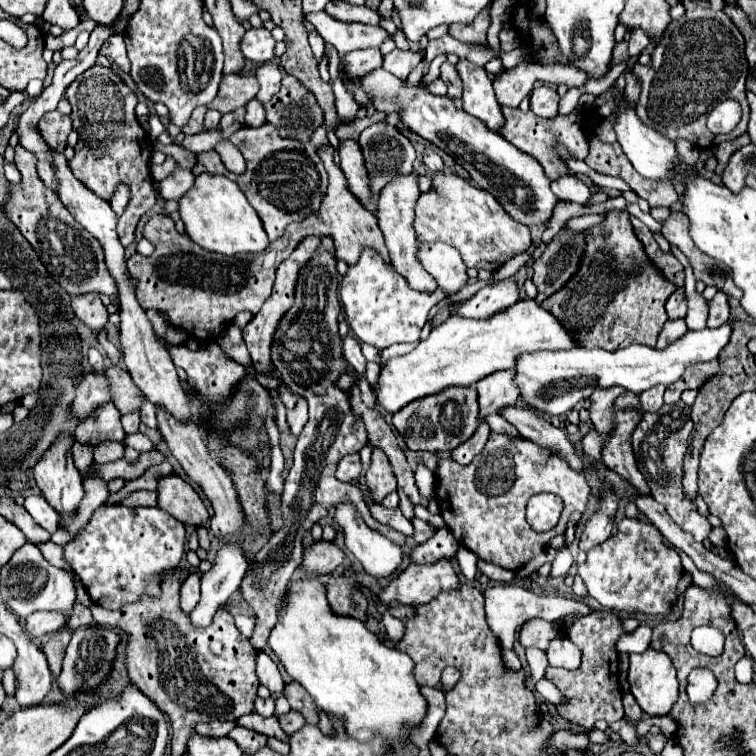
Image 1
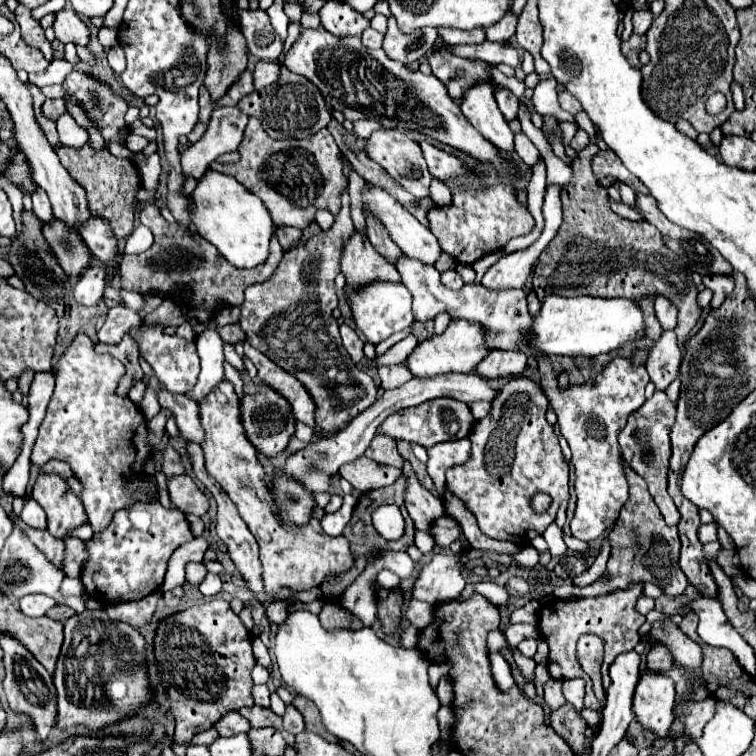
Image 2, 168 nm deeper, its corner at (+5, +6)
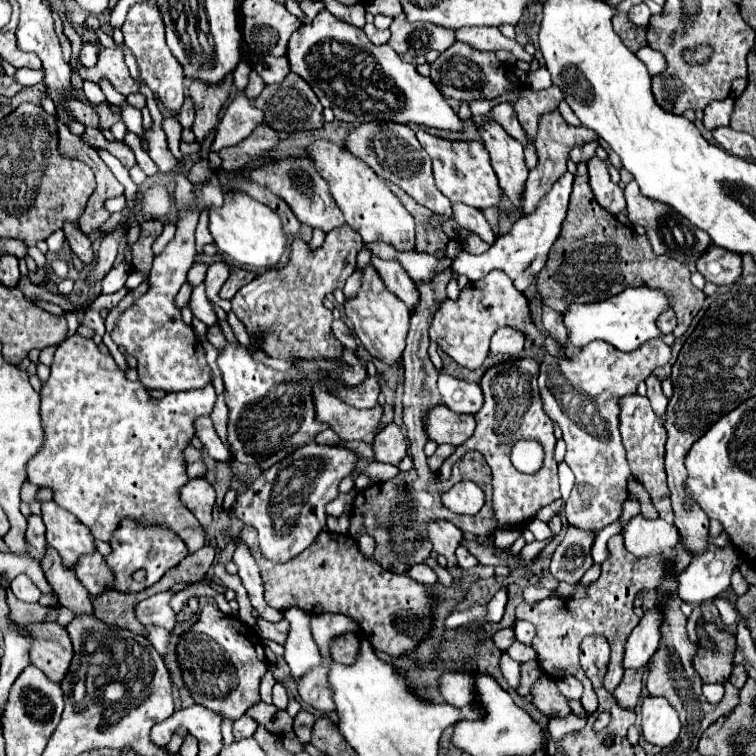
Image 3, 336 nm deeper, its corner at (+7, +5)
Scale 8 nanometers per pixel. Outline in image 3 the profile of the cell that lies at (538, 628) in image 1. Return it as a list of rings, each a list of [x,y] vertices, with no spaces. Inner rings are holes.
[[[512,627],[498,629],[498,631],[492,635],[492,641],[494,641],[494,645],[496,645],[500,651],[506,651],[506,649],[516,641],[516,637],[514,637],[514,629],[512,629]]]

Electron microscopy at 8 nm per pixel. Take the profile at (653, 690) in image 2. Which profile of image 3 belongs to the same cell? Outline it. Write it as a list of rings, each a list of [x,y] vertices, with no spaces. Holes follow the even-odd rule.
[[[646,697],[642,701],[642,735],[656,747],[672,745],[680,735],[678,713],[664,697]]]

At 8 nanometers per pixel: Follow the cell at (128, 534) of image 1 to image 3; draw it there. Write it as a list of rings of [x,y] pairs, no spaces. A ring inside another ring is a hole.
[[[126,519],[116,529],[116,533],[110,539],[110,545],[112,545],[112,553],[104,559],[106,559],[108,567],[114,571],[114,577],[116,577],[114,587],[118,591],[128,591],[128,593],[136,593],[136,591],[142,591],[142,589],[158,583],[168,569],[176,567],[188,555],[184,541],[174,531],[160,529],[160,527],[152,529],[152,525],[138,525],[136,521],[130,521],[130,519]],[[136,571],[146,573],[146,579],[142,583],[138,583],[132,577]]]

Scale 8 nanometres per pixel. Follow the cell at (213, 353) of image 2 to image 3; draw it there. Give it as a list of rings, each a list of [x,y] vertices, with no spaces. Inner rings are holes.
[[[72,335],[68,341],[64,341],[56,353],[54,353],[54,361],[52,361],[52,373],[48,377],[48,381],[42,385],[42,423],[44,423],[44,447],[38,451],[38,455],[34,459],[30,459],[28,463],[28,481],[34,483],[36,487],[50,487],[54,491],[52,501],[56,505],[60,505],[62,509],[70,511],[72,515],[76,515],[86,527],[90,527],[92,535],[100,541],[110,541],[112,533],[120,527],[122,519],[132,519],[138,523],[148,523],[148,525],[156,525],[156,527],[166,527],[172,529],[174,533],[180,533],[186,527],[200,527],[200,523],[196,521],[196,517],[182,505],[180,501],[180,489],[188,483],[186,477],[186,467],[184,467],[184,449],[190,445],[196,429],[194,429],[194,421],[200,415],[210,415],[212,413],[212,405],[216,401],[216,393],[212,385],[206,385],[202,389],[194,389],[194,391],[180,391],[180,393],[166,393],[162,399],[152,399],[148,395],[148,389],[144,385],[140,385],[138,381],[128,381],[124,371],[118,369],[116,361],[112,359],[112,355],[104,355],[100,353],[98,345],[88,339],[88,337],[80,337],[80,335]]]

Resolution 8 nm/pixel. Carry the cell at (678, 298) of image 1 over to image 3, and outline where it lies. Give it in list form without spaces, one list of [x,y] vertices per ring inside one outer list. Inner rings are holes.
[[[670,309],[668,313],[662,313],[662,315],[656,319],[656,325],[658,325],[660,333],[664,333],[664,335],[672,333],[672,331],[674,331],[674,327],[676,327],[676,317],[674,317],[672,309]]]

